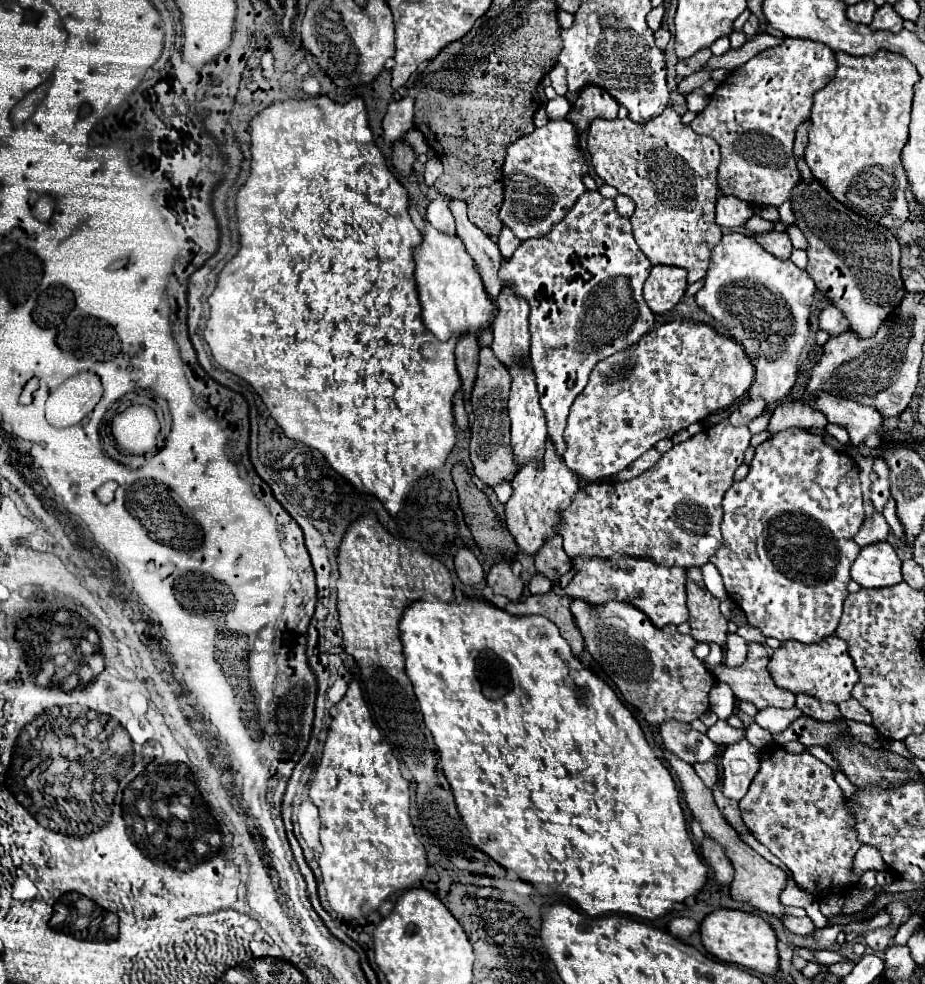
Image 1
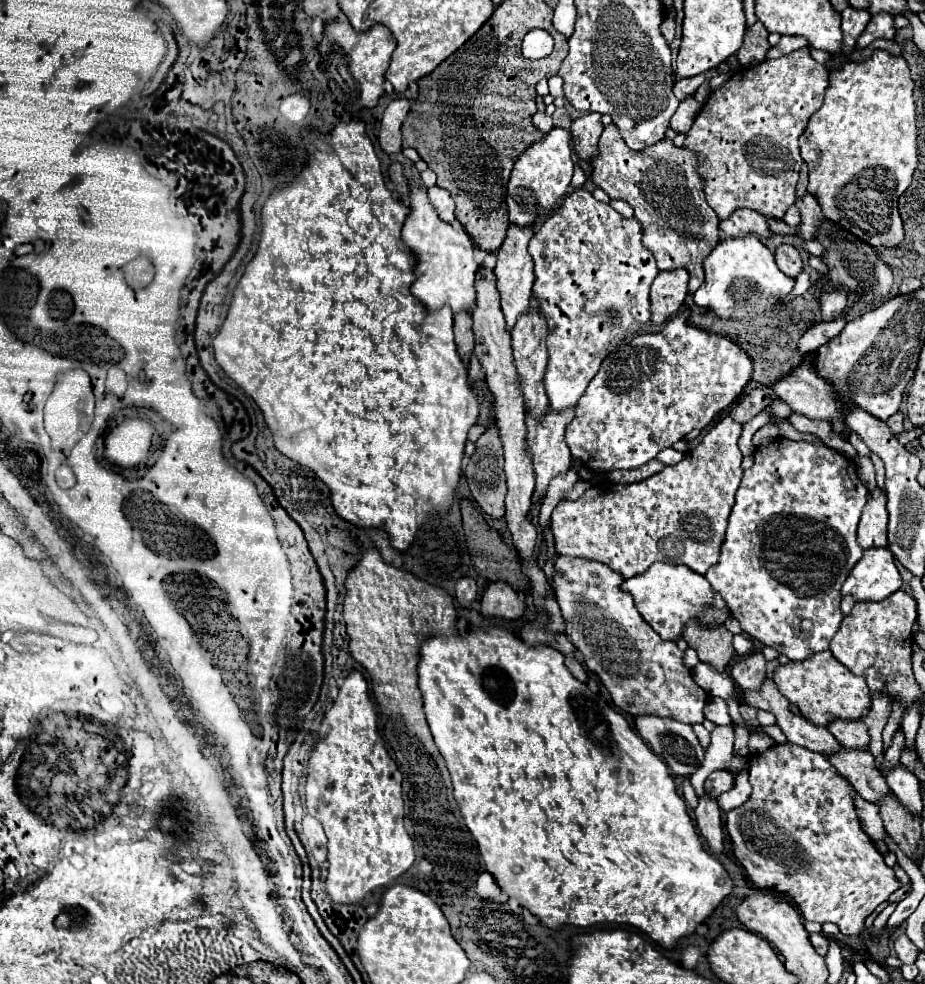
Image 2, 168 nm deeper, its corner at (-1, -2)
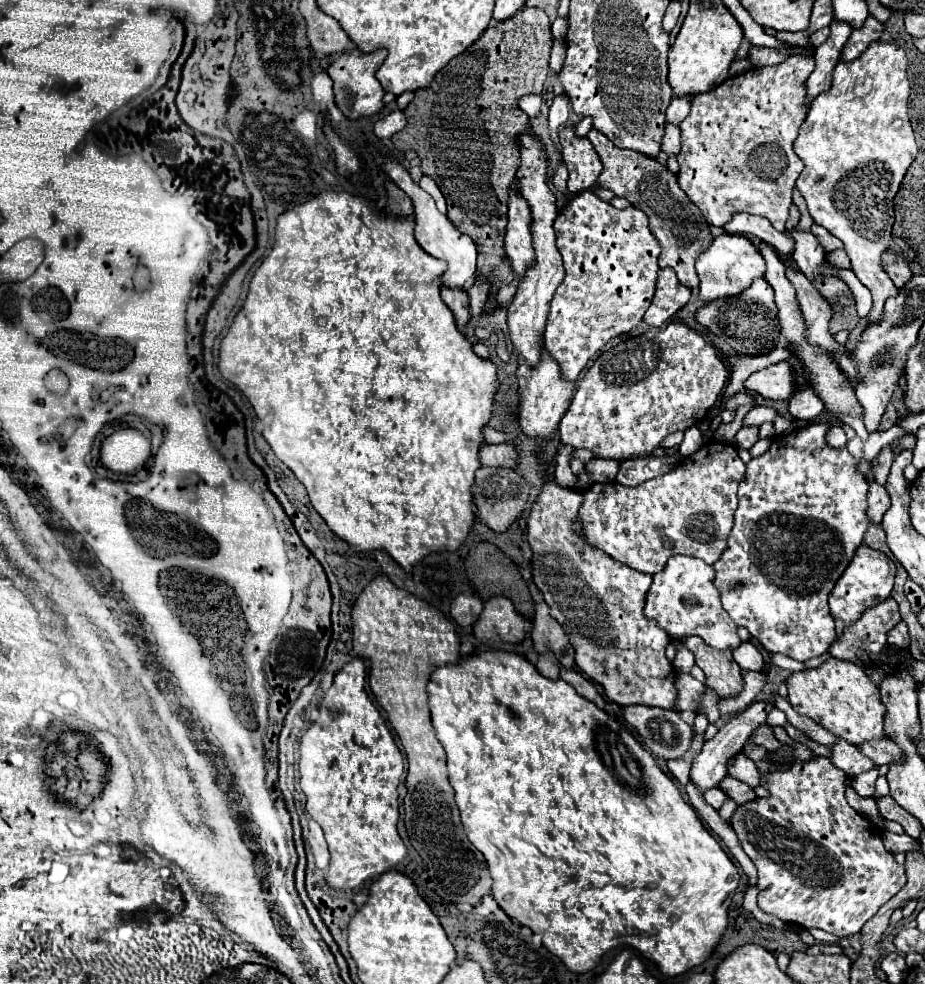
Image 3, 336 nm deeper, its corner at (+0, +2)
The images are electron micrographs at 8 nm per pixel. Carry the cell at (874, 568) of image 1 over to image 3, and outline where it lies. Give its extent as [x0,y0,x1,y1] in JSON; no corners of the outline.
[829,544,895,626]

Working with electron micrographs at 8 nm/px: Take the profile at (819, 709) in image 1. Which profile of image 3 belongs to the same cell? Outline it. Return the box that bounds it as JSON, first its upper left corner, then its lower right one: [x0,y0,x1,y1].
[857,738,903,766]

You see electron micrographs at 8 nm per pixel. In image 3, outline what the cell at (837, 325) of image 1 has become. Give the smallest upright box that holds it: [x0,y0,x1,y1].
[791,230,825,280]

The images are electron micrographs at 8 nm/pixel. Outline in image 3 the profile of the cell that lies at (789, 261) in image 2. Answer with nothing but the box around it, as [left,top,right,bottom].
[787,268,845,354]

